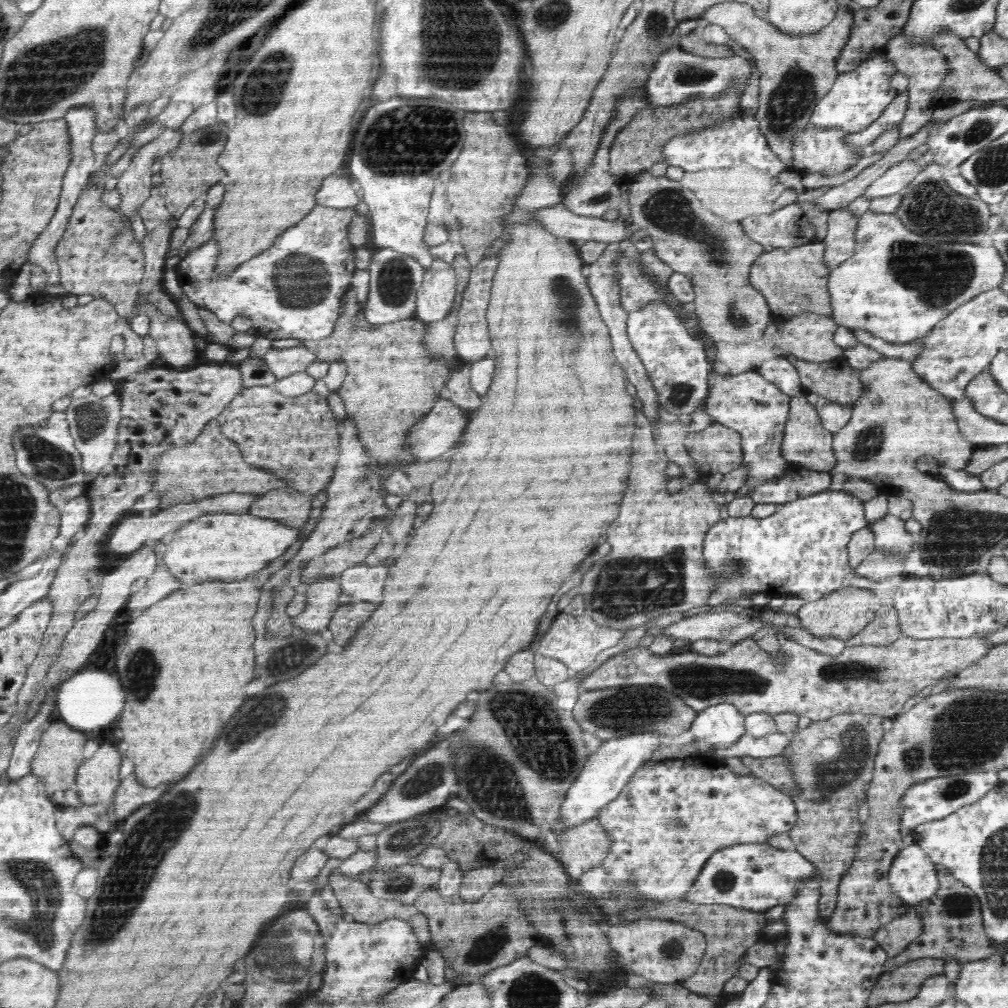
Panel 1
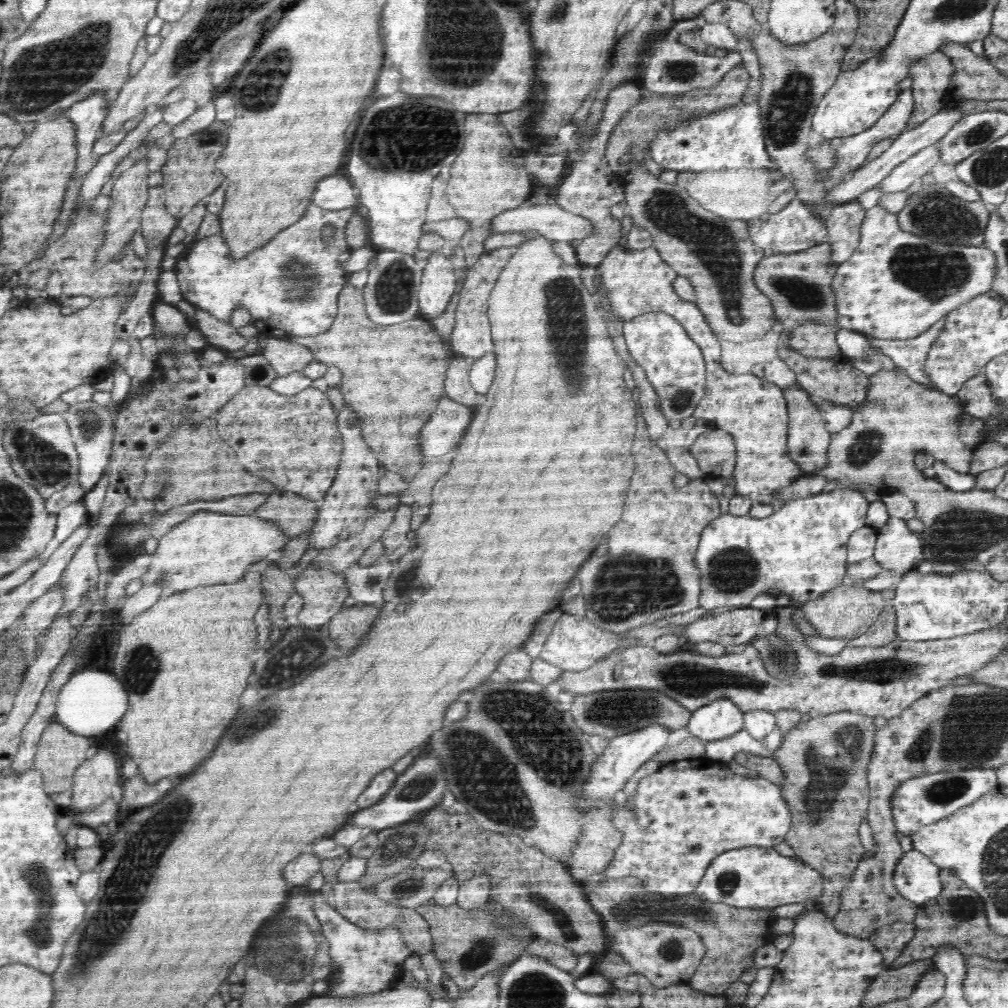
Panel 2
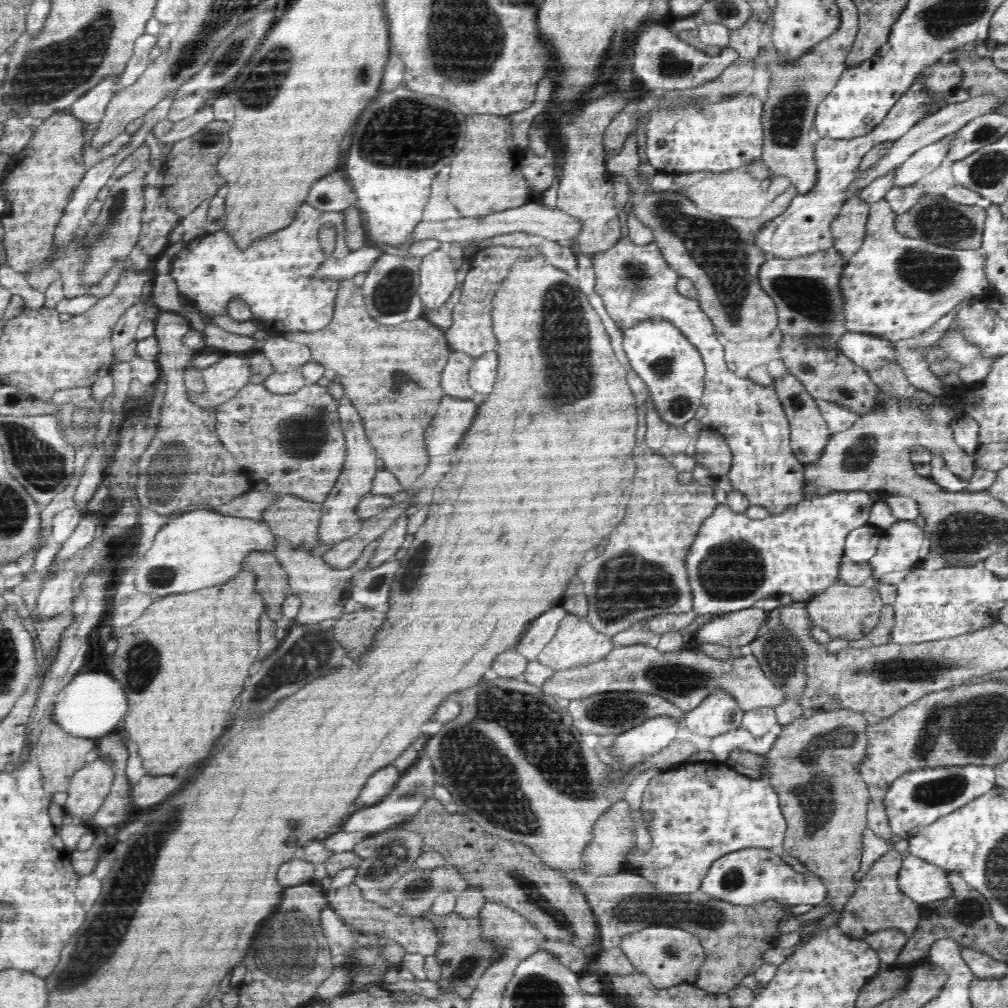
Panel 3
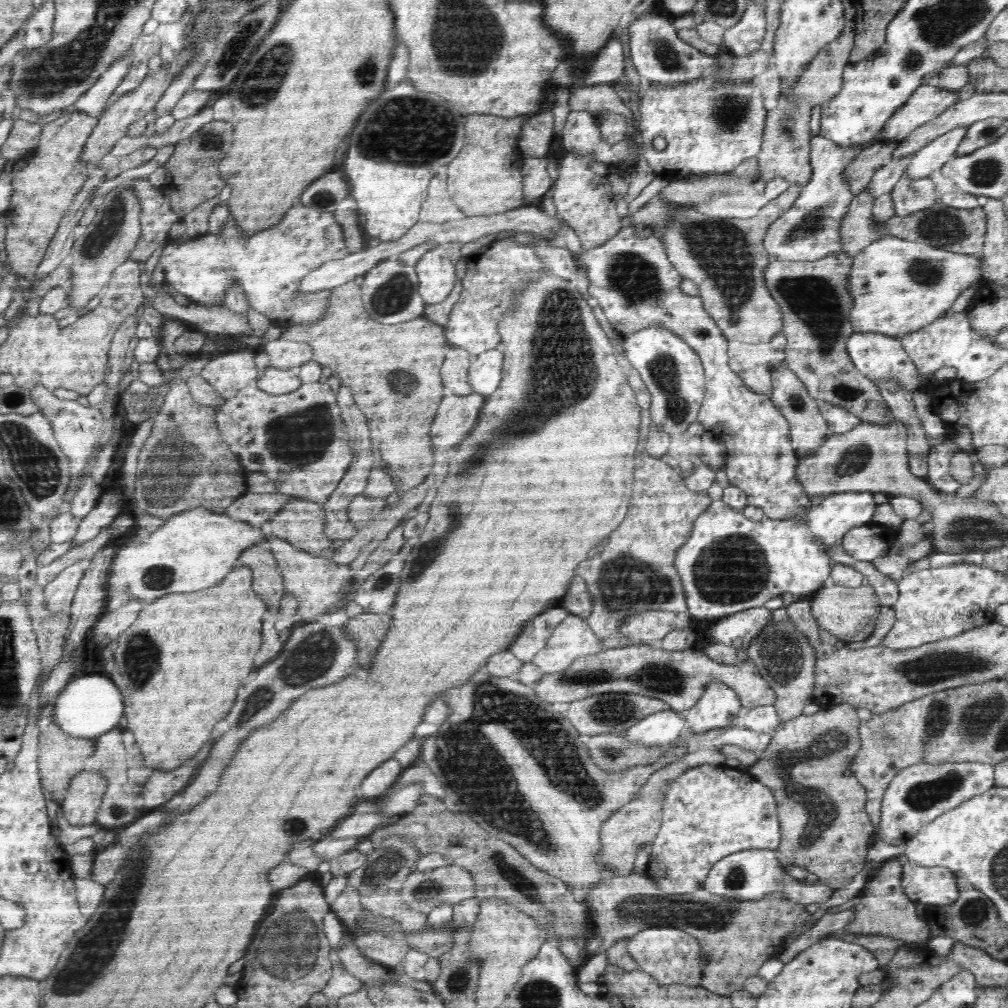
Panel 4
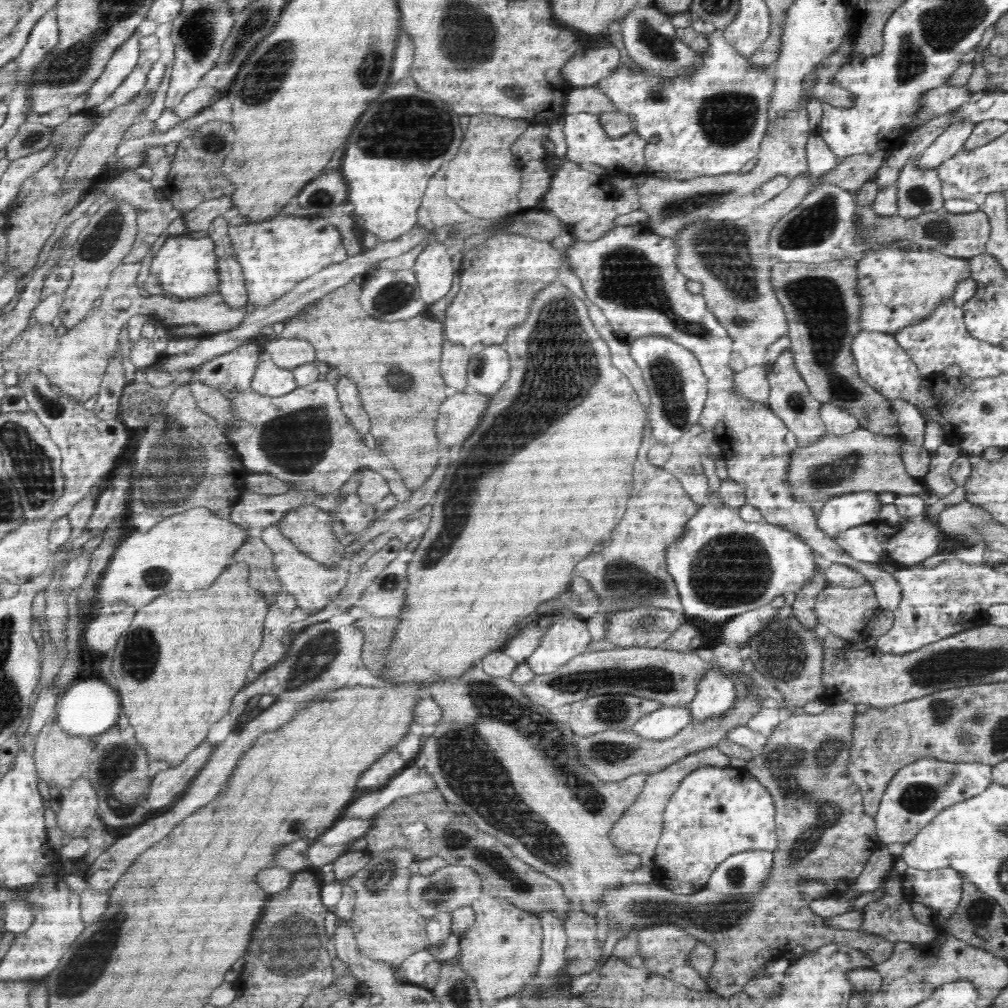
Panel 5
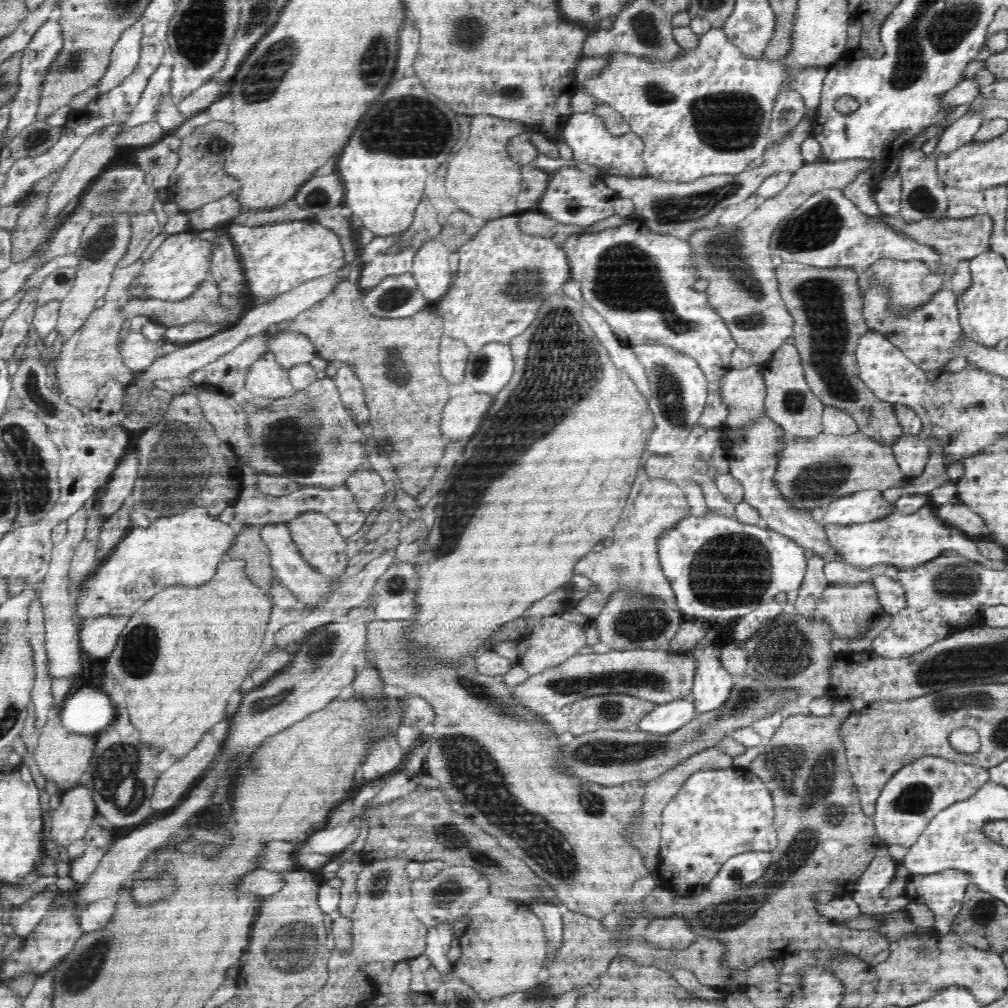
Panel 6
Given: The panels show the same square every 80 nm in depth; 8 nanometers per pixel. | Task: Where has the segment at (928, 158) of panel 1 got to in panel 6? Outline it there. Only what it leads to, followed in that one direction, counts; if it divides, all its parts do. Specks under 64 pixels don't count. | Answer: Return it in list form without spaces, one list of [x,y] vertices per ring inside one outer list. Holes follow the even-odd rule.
[[[968,111],[962,115],[956,122],[943,130],[943,134],[930,157],[935,160],[939,154],[953,151],[974,141],[974,134],[978,132],[983,121],[982,115],[978,111]]]

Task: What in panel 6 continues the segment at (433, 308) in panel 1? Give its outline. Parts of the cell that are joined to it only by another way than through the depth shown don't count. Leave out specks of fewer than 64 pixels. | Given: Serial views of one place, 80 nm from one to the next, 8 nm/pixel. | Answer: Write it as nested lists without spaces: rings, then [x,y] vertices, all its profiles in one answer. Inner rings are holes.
[[[434,238],[422,243],[414,255],[410,272],[426,301],[437,303],[453,285],[454,273],[448,265],[449,254],[447,246]]]

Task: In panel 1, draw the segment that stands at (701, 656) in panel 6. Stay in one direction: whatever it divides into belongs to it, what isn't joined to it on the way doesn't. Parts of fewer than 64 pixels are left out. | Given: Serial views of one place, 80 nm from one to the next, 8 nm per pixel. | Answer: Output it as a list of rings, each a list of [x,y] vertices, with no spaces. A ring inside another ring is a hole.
[[[720,703],[701,710],[689,730],[710,747],[727,747],[745,733],[745,716],[734,705]]]

